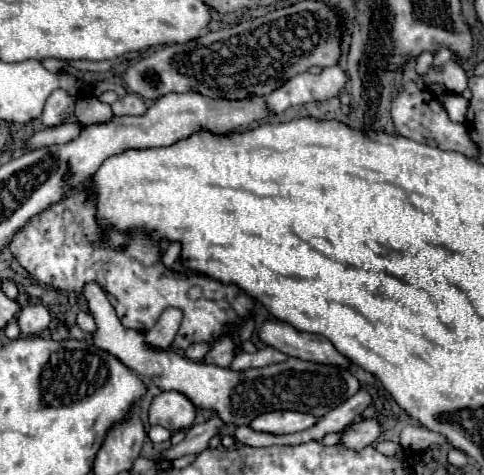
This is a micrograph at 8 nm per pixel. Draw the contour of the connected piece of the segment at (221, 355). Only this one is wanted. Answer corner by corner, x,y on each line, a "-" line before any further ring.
230,335
214,343
212,351
206,355
206,363
214,363
218,367
228,367
232,363
232,337

